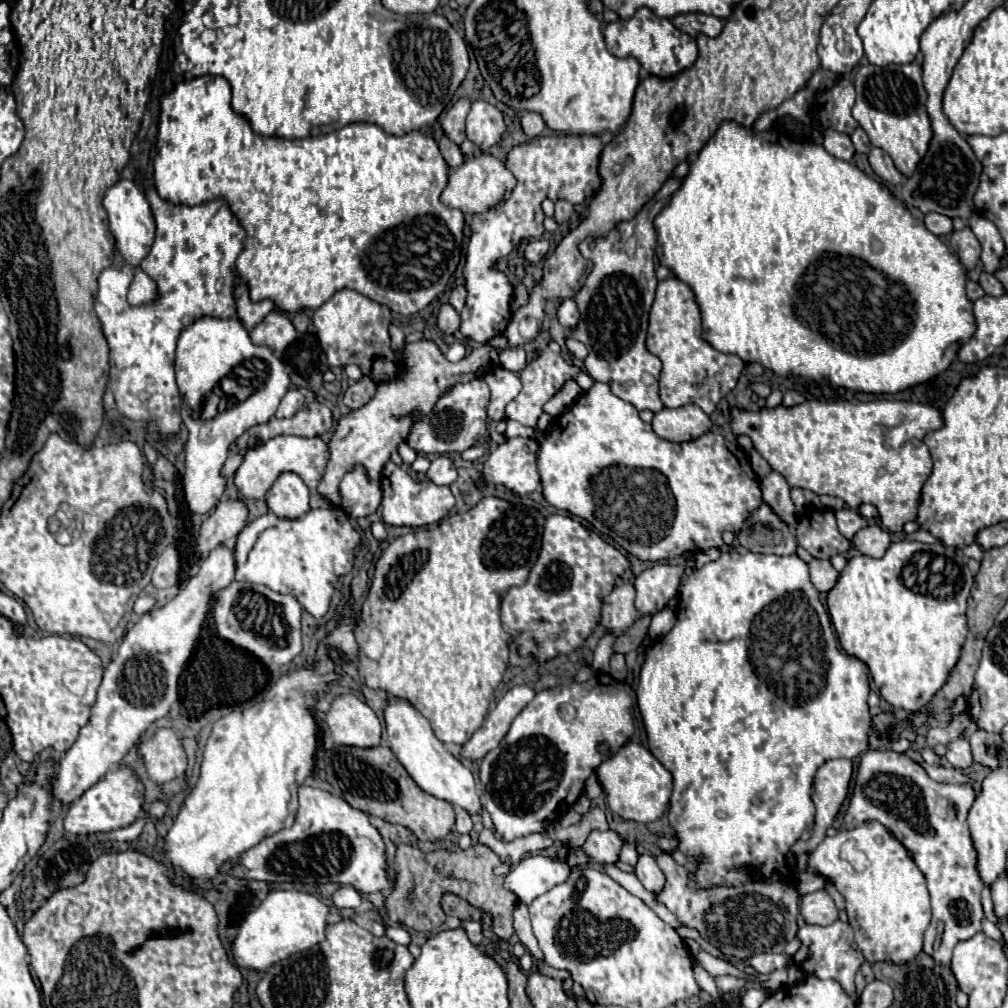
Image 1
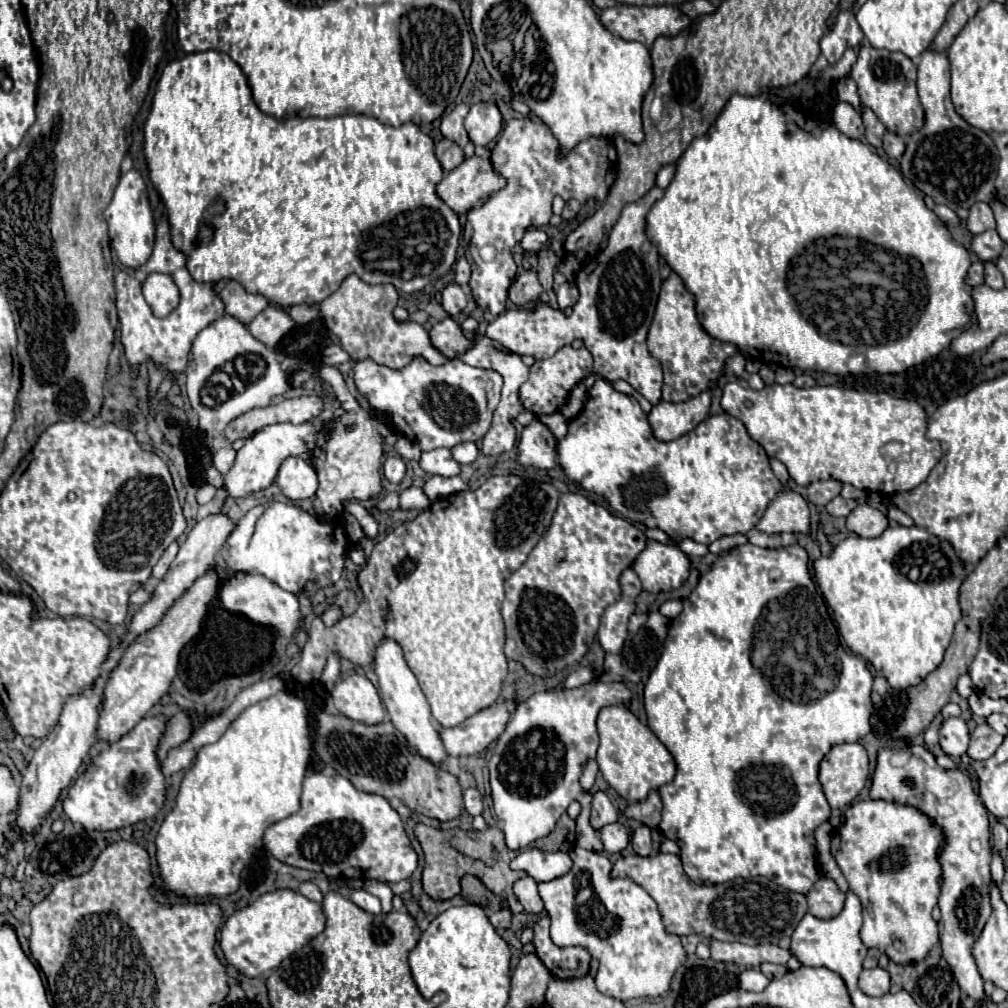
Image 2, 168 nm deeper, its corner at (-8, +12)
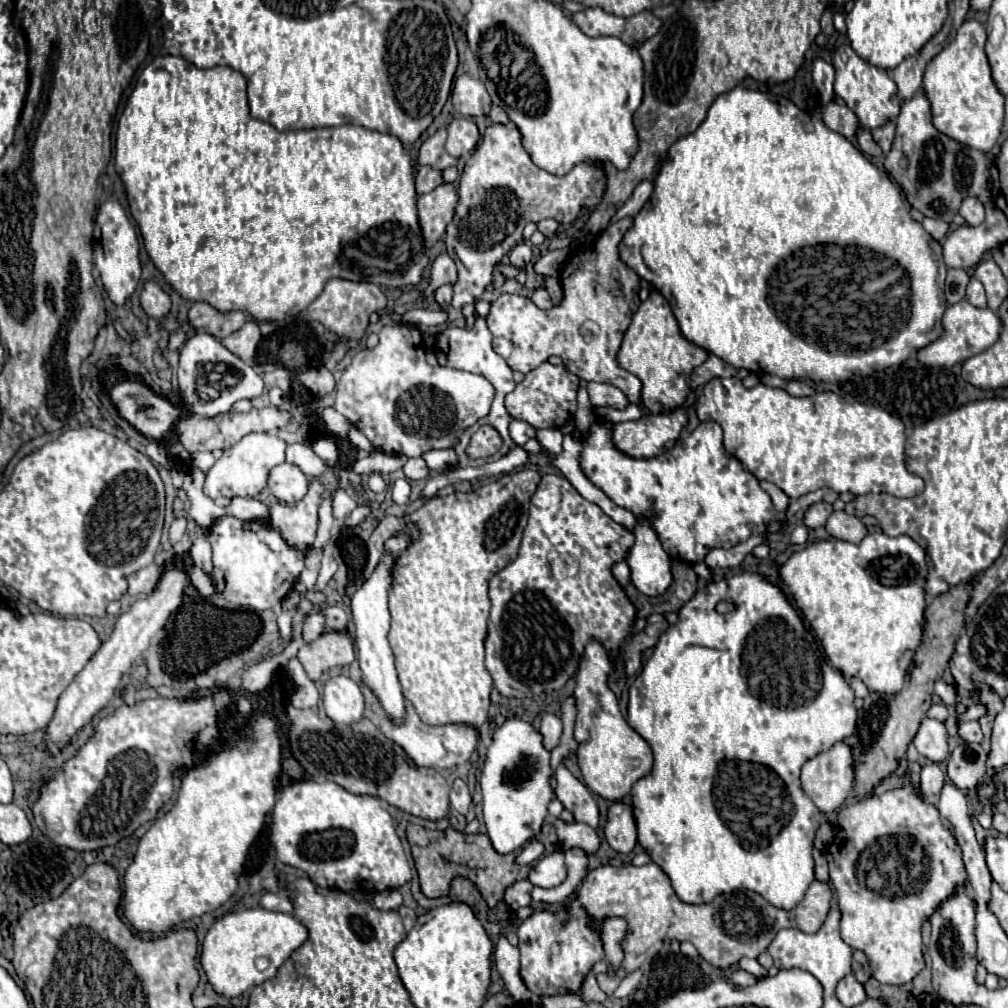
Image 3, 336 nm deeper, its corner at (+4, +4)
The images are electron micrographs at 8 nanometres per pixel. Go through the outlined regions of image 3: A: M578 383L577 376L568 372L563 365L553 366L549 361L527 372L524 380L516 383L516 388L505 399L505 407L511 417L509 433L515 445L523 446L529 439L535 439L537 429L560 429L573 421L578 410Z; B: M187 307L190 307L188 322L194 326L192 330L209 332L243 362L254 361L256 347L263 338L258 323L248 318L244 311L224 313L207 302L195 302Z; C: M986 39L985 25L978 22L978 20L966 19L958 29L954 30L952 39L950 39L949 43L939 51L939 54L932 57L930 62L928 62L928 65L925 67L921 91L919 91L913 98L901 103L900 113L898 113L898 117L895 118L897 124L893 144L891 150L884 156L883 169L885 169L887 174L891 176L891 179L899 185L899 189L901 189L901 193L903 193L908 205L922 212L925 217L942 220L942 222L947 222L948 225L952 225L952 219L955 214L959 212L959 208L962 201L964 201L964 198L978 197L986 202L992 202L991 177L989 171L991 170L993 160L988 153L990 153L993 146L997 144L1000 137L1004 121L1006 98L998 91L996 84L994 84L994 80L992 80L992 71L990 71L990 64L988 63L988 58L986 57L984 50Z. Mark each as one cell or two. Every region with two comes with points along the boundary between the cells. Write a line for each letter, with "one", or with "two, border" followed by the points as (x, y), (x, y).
A: two, border (511, 419), (522, 419), (537, 428)
B: two, border (248, 318), (238, 329), (220, 339)
C: two, border (922, 90), (929, 103), (930, 121), (941, 133), (955, 141), (980, 149), (987, 154)

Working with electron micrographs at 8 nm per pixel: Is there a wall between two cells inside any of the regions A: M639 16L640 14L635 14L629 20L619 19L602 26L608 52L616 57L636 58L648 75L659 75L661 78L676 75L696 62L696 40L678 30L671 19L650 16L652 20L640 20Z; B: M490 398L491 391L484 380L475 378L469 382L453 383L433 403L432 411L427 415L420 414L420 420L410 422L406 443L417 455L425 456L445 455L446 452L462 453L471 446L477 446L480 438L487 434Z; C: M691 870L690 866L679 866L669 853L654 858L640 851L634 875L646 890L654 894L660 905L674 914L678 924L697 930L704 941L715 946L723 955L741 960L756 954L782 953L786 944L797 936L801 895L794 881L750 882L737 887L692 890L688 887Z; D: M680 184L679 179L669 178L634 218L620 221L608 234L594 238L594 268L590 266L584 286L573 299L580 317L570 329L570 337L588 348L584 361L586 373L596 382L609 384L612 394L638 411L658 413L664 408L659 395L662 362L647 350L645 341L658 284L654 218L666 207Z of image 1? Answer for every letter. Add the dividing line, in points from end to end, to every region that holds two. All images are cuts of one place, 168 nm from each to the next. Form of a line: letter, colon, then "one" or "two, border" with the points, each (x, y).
A: one
B: one
C: two, border (655, 858), (657, 866), (663, 873), (664, 882), (654, 894)
D: one

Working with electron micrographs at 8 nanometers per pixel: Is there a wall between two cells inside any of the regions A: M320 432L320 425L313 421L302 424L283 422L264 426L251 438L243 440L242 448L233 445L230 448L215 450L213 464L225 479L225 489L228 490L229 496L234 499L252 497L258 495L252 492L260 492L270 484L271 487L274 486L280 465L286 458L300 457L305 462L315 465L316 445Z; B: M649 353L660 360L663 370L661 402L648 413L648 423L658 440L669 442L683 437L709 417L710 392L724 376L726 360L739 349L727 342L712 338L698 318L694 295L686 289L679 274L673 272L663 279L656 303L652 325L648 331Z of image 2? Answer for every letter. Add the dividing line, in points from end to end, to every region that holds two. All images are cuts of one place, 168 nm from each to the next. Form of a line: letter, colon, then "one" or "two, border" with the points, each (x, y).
A: two, border (237, 448), (233, 464), (224, 478)
B: two, border (703, 392), (701, 391), (683, 401), (661, 400)

